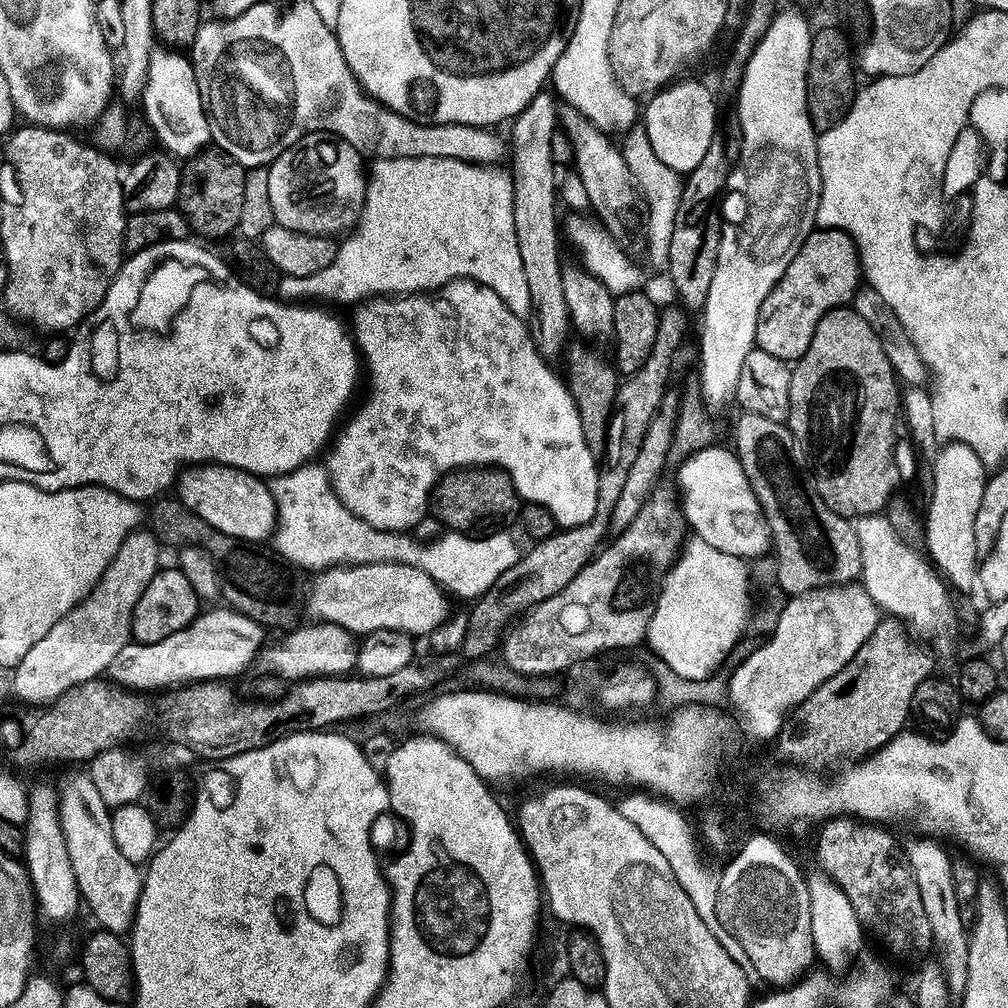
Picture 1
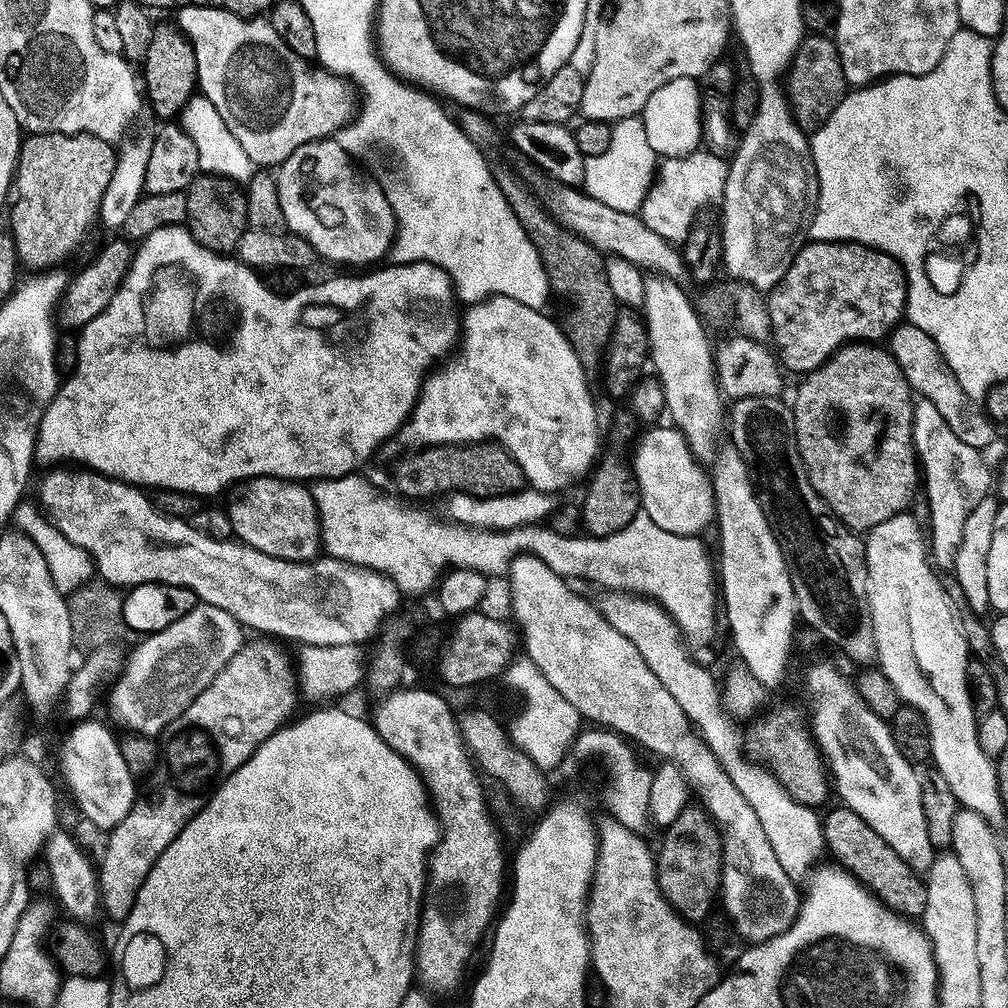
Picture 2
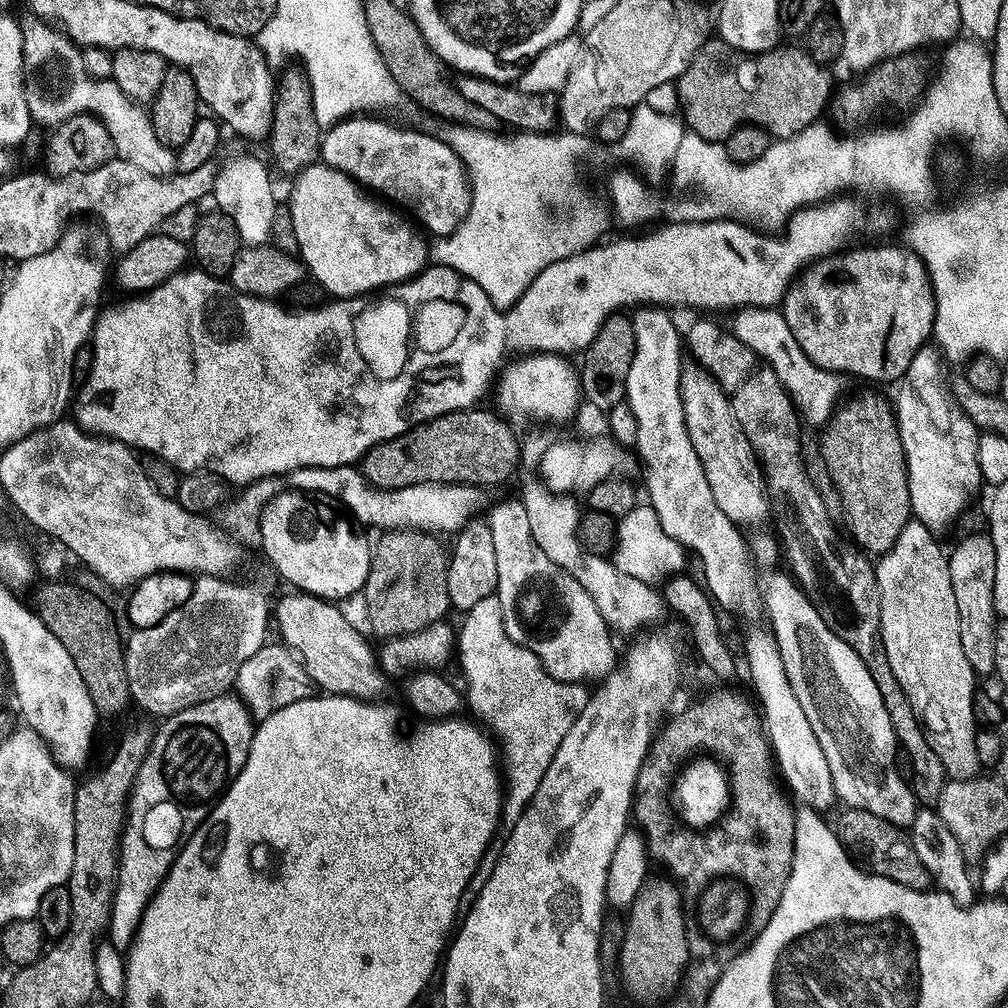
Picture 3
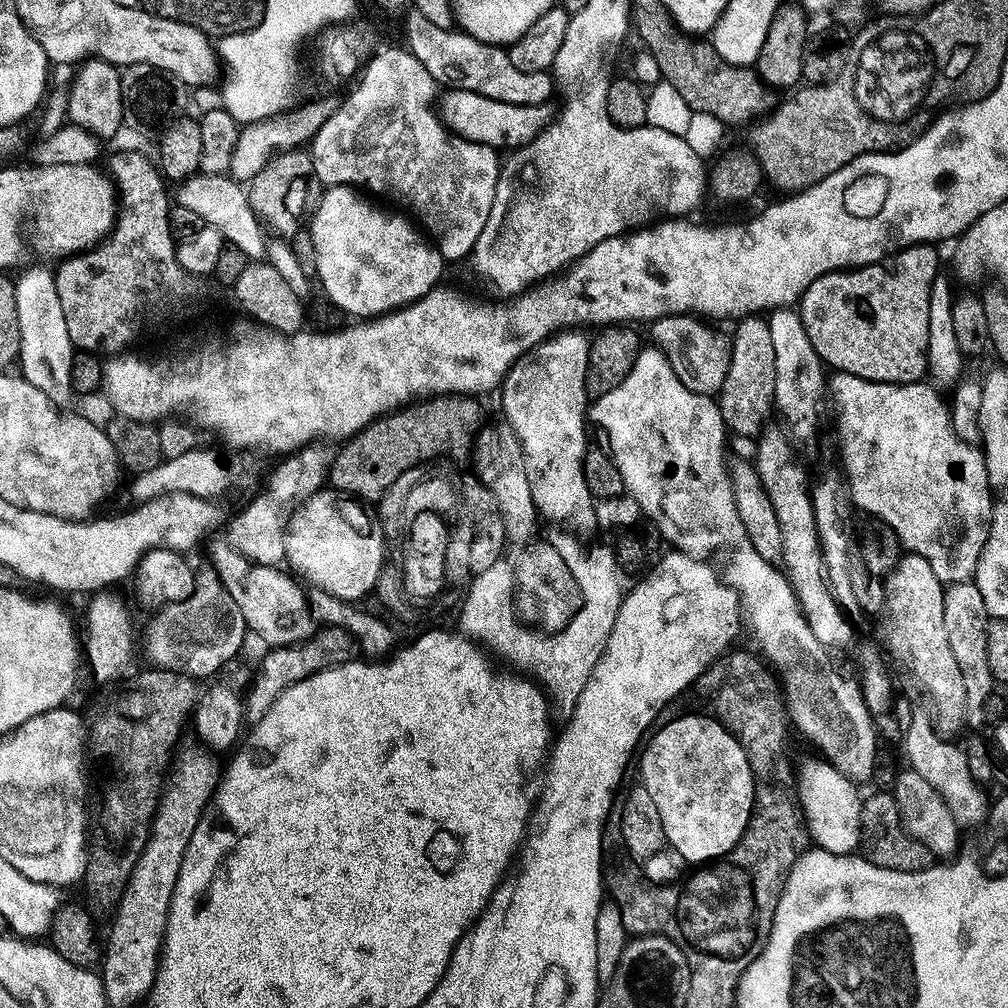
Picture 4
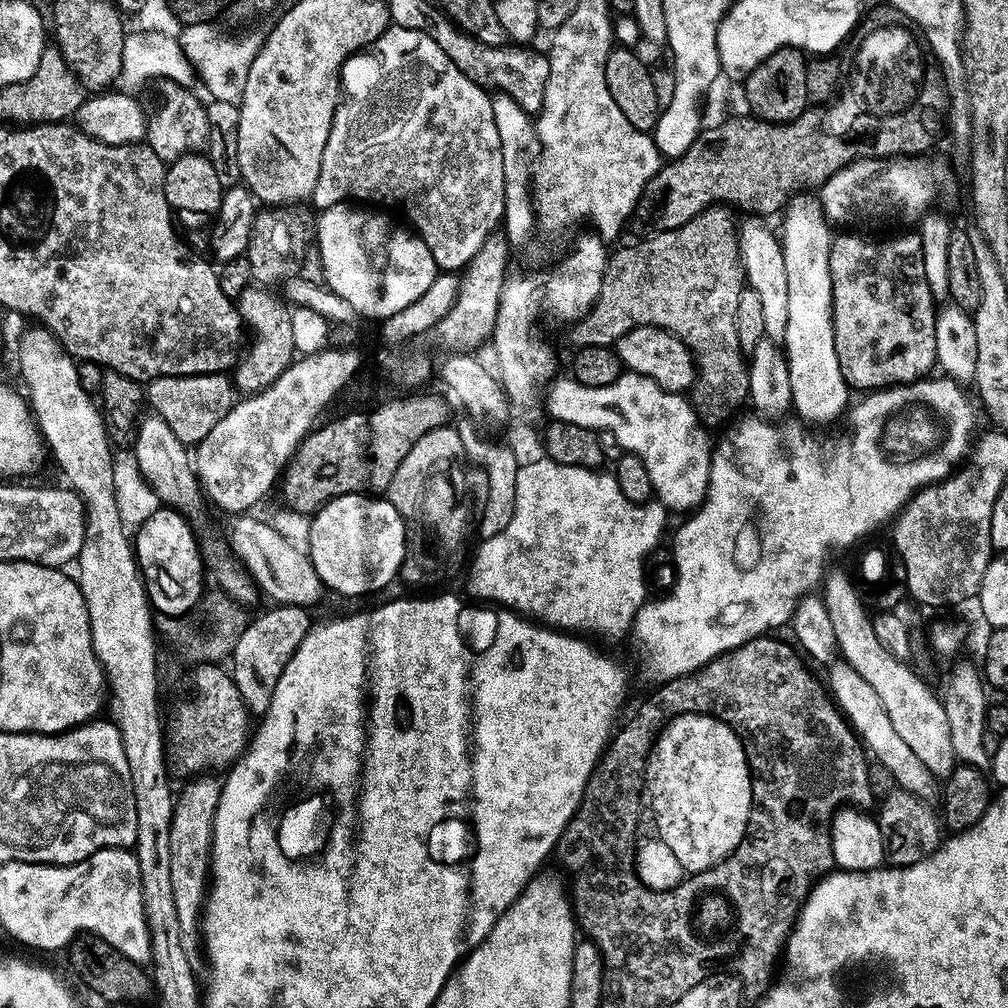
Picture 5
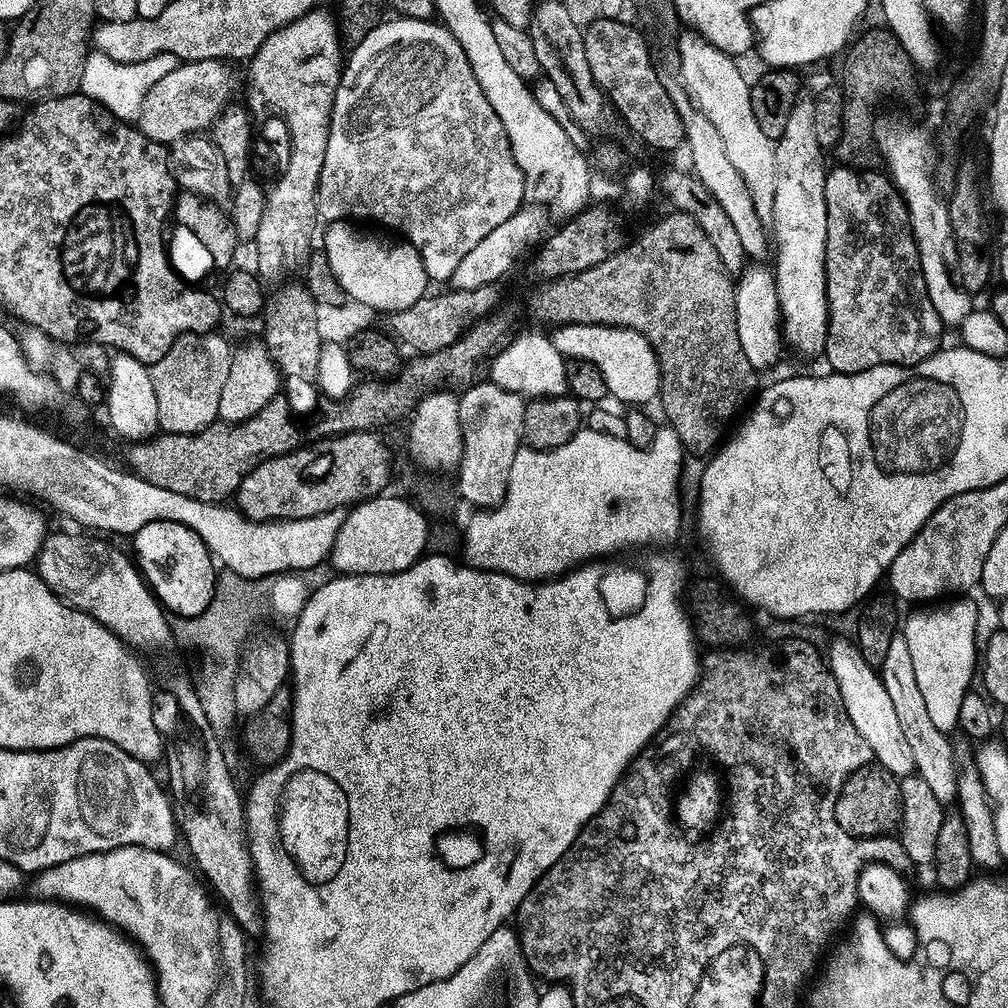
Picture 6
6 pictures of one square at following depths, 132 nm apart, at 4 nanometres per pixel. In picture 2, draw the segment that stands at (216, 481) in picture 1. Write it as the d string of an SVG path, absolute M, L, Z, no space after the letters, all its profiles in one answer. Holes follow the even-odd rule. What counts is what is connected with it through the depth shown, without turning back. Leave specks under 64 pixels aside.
M256 476L253 480L245 480L239 485L236 497L232 505L226 508L229 522L232 524L232 532L235 539L242 544L248 544L254 550L262 554L270 554L274 558L283 560L314 560L321 555L322 541L320 539L320 519L316 503L311 491L303 483L294 480L283 480L277 476Z

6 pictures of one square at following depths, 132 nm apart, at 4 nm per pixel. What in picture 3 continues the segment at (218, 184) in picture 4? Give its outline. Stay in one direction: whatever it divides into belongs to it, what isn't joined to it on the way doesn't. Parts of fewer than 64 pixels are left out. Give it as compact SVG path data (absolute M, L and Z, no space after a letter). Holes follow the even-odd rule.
M28 18L21 25L23 36L23 58L24 58L24 93L26 94L26 106L30 110L33 121L37 125L48 124L55 126L64 120L69 120L71 116L97 116L110 130L110 138L114 138L116 156L126 162L132 162L139 169L146 170L149 174L168 177L177 171L176 152L167 148L154 134L152 117L141 105L133 102L121 88L110 78L99 80L96 76L91 76L84 69L83 49L59 27L42 21L38 18Z

